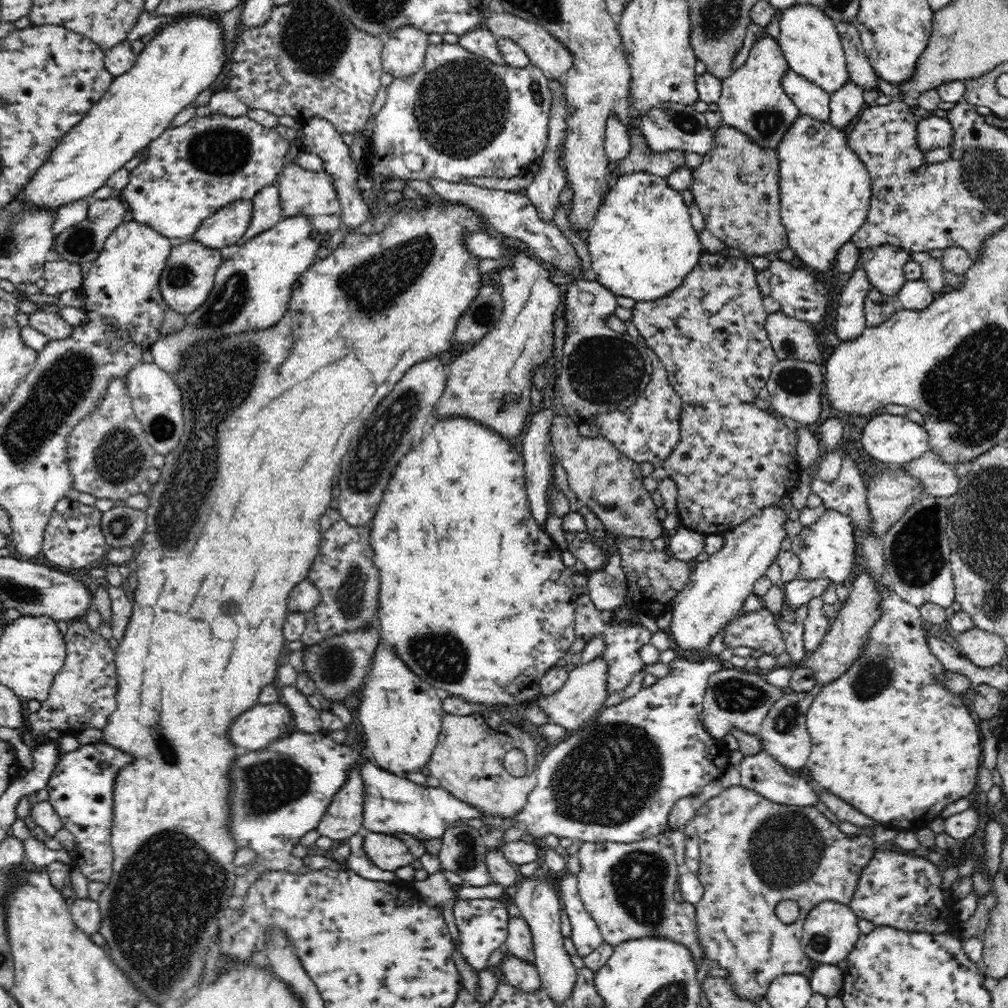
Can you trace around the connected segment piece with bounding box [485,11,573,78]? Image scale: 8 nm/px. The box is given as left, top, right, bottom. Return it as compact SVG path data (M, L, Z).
M490 11L488 20L488 30L497 38L505 37L516 42L522 50L529 56L531 64L540 68L547 78L561 78L573 65L573 52L569 52L558 38L550 33L540 24L536 24L510 13L498 14Z

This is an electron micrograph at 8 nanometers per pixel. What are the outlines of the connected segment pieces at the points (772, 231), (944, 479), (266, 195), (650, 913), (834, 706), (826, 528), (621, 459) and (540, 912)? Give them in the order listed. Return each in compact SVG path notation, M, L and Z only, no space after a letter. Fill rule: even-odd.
M718 125L714 146L702 154L702 163L691 168L691 191L710 233L731 249L748 256L778 254L788 248L778 196L779 161L776 149L762 147L737 128Z
M932 450L923 454L915 461L906 463L903 465L903 468L905 468L905 470L907 470L914 478L923 482L926 495L948 498L958 490L960 477L954 472L953 465L944 462Z
M276 184L263 186L252 198L252 216L244 237L237 243L244 245L252 237L272 228L283 217L280 193Z
M668 834L636 842L578 842L580 871L576 874L579 897L596 921L606 943L617 945L644 936L665 936L685 944L696 964L702 958L698 943L695 905L676 902L676 878L681 871Z
M890 586L890 589L884 589L881 595L881 615L875 625L872 625L869 632L869 641L861 655L840 678L824 685L822 690L815 695L812 704L808 708L805 722L811 737L812 750L805 767L812 775L813 785L820 787L822 790L830 791L832 794L840 796L840 798L846 798L844 802L852 804L856 810L860 810L862 814L868 814L872 820L876 820L884 826L886 825L896 831L912 830L916 833L918 830L928 827L933 820L936 820L948 804L952 804L952 802L956 802L961 798L967 798L974 787L978 785L978 769L982 766L981 733L979 732L978 720L971 714L970 708L964 706L960 697L952 695L938 681L938 676L946 668L928 649L928 641L926 641L928 631L924 628L924 621L919 608L902 600L894 592L892 586Z
M827 509L815 524L804 527L797 535L791 537L791 551L799 558L796 579L824 578L834 585L843 583L854 570L856 542L852 520L836 510Z
M568 414L553 417L550 441L556 460L567 472L569 487L576 498L591 510L611 534L649 541L661 536L662 523L658 520L651 495L642 485L643 476L637 462L622 455L606 438L581 436L578 423Z
M538 876L525 878L515 892L515 904L518 906L521 916L528 921L533 936L535 952L535 967L541 978L541 986L548 991L548 995L559 1004L570 1005L569 1000L574 984L576 984L577 968L572 965L570 955L564 949L564 928L560 923L560 912L563 908L559 897L559 888L547 877Z

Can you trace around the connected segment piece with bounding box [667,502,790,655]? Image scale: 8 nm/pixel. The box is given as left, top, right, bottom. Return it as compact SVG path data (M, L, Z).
M780 502L772 506L764 506L759 514L723 533L724 543L720 550L710 555L706 561L697 564L694 574L690 575L688 584L672 598L673 602L670 606L672 623L667 630L676 640L680 651L684 650L690 655L706 653L712 636L716 636L740 612L745 600L752 594L756 580L763 577L770 565L777 561L782 541L788 536L786 531L790 523L789 511L782 508Z

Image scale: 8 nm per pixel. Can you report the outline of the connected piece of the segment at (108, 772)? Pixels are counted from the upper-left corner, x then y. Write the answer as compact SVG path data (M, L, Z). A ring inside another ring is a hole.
M103 741L96 744L82 745L74 752L62 754L48 782L48 795L50 804L60 815L63 826L69 830L76 841L76 849L72 864L81 870L85 881L110 882L113 873L114 852L111 845L111 826L114 816L114 790L116 790L116 778L121 770L135 761L136 757L116 749L116 747Z

